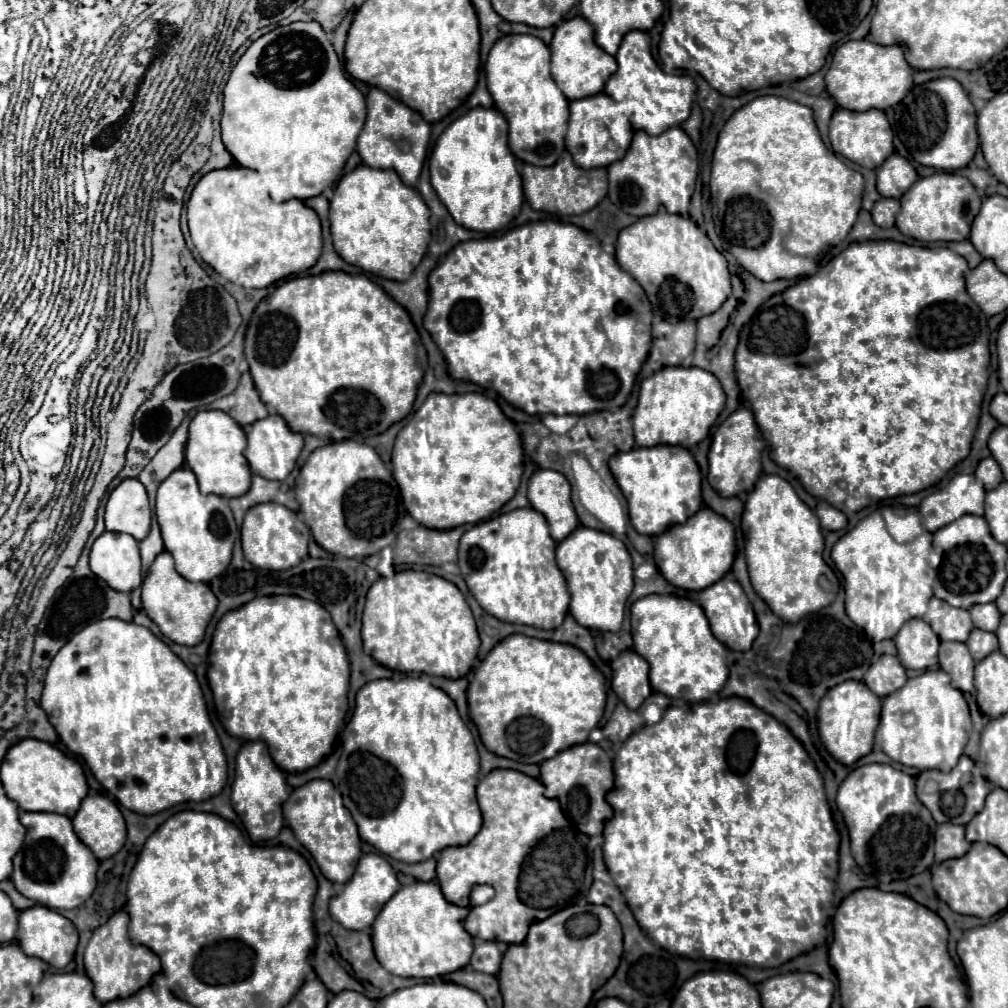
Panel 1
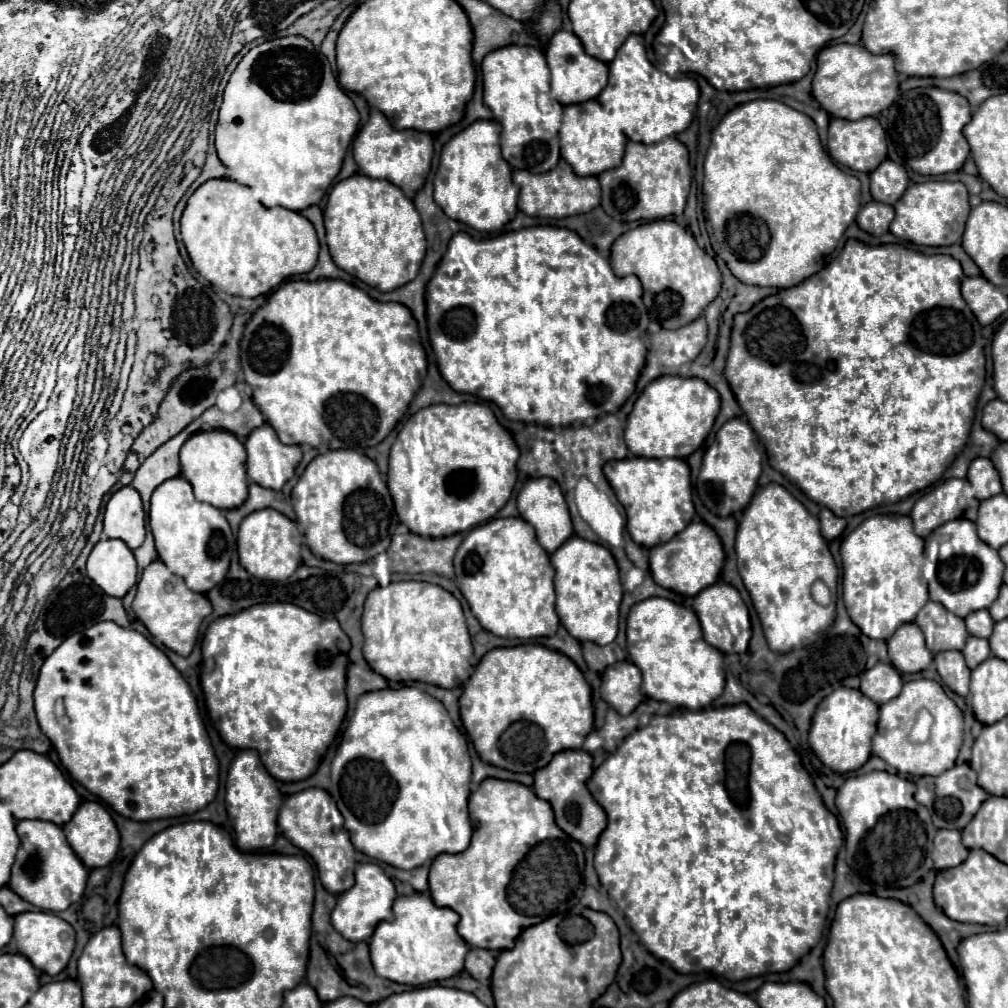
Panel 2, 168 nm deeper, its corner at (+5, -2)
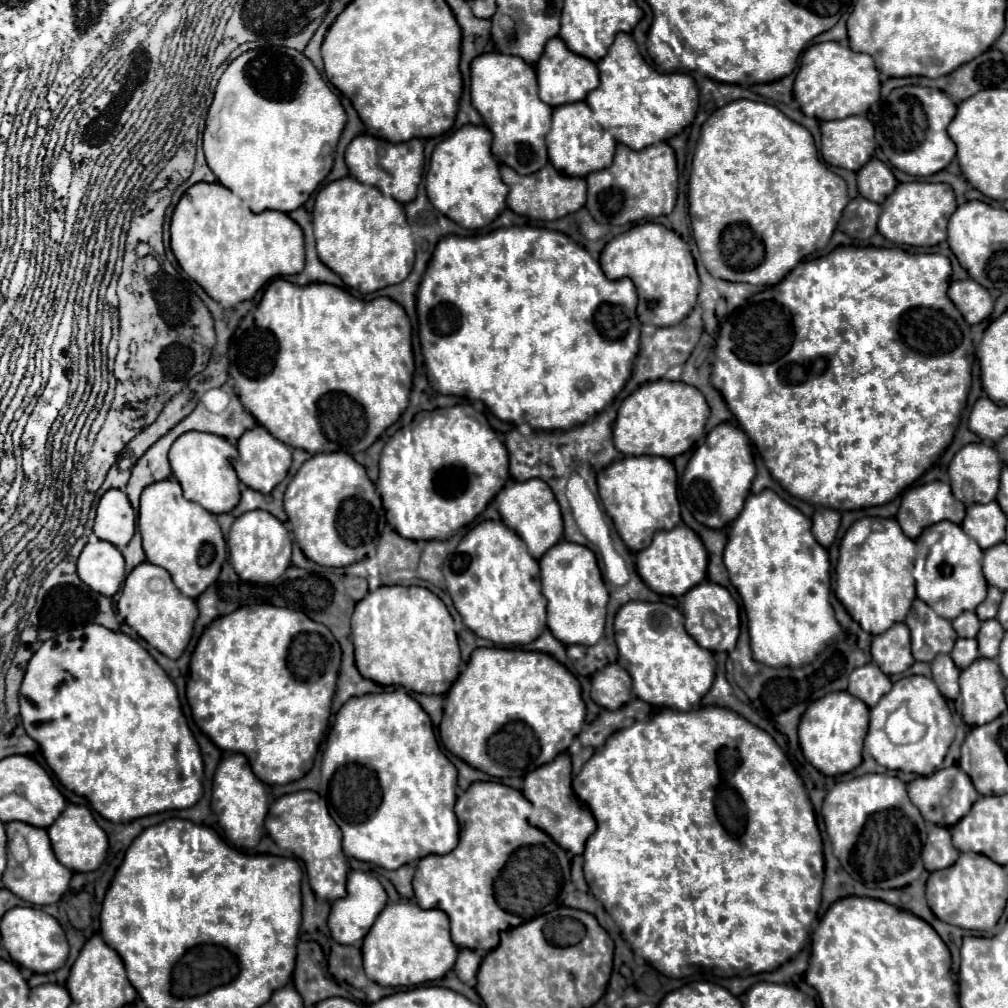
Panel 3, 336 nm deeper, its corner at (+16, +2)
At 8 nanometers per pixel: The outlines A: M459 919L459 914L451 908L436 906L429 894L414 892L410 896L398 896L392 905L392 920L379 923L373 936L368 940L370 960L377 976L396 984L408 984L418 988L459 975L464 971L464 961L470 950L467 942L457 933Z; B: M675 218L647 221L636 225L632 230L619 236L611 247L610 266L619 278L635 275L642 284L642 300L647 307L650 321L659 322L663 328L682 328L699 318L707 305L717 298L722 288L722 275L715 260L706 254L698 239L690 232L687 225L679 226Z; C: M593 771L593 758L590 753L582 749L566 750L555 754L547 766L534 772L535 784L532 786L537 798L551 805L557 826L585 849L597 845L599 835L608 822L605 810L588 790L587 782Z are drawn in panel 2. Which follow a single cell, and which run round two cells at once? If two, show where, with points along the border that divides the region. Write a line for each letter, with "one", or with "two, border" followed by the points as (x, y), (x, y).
A: one
B: one
C: one

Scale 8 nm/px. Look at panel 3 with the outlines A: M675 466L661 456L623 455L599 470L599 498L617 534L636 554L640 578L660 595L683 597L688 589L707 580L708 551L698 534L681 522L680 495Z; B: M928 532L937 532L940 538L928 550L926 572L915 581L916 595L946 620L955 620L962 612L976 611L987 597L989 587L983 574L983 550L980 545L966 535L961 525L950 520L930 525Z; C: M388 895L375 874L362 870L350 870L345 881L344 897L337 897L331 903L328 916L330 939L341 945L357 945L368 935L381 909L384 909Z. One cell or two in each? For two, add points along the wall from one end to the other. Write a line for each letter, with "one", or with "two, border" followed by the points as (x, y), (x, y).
A: two, border (681, 522), (669, 529), (660, 529), (653, 536), (651, 542), (636, 554)
B: one
C: one

